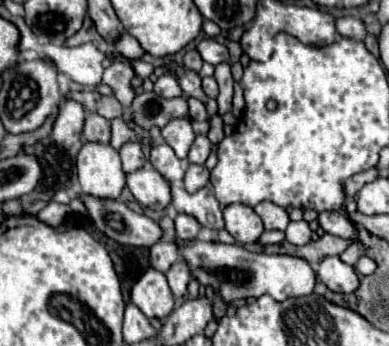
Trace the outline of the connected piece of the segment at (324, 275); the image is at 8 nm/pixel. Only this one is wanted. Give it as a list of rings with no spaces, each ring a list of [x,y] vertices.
[[[327,257],[319,263],[317,269],[319,279],[333,291],[333,293],[353,293],[359,287],[359,277],[355,269],[343,263],[339,257]]]

